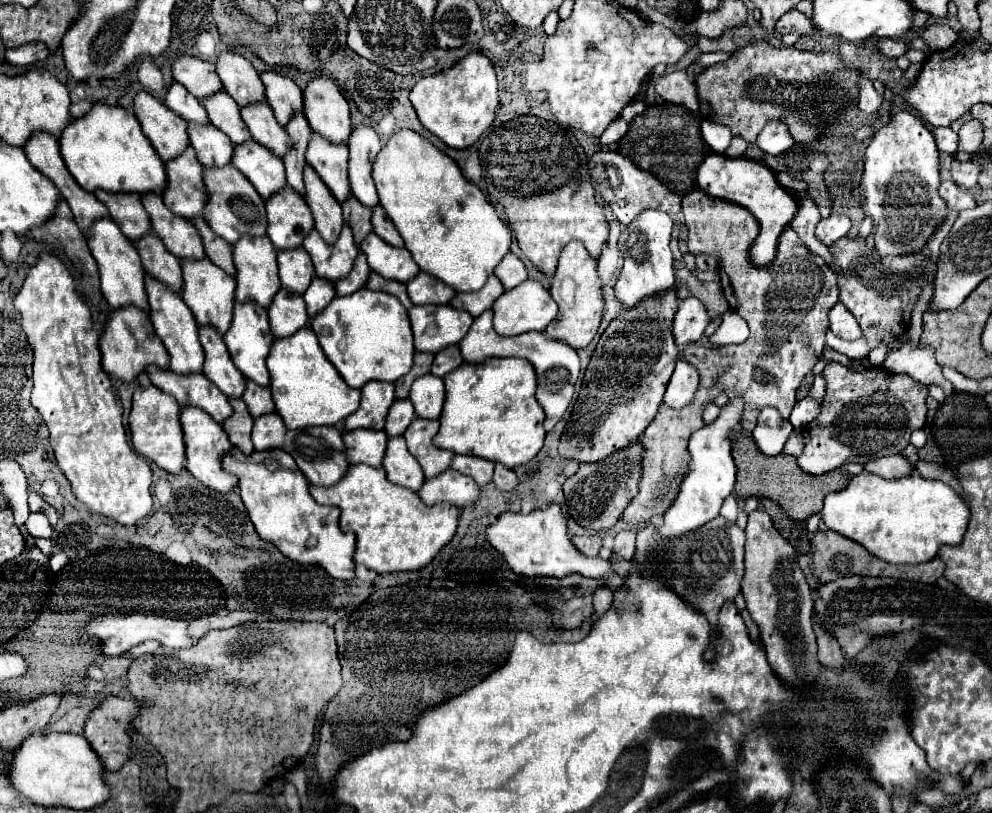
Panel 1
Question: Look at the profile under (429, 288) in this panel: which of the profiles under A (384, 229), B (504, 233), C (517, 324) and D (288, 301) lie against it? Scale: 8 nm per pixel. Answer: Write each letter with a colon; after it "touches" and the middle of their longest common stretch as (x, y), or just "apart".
A: apart
B: touches (439, 279)
C: apart
D: apart

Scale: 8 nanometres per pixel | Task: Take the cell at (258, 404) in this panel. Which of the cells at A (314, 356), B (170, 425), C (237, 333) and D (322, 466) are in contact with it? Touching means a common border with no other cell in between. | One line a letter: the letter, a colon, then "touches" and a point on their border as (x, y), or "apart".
A: touches (272, 399)
B: apart
C: touches (257, 383)
D: touches (264, 414)

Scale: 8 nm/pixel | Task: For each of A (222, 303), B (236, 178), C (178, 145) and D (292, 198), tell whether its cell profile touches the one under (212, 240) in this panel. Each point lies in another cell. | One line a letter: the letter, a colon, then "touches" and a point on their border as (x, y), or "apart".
A: touches (219, 267)
B: touches (214, 231)
C: apart
D: apart

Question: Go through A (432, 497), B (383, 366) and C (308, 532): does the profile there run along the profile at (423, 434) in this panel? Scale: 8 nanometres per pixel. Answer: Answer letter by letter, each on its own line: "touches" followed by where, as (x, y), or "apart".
A: touches (438, 474)
B: apart
C: apart

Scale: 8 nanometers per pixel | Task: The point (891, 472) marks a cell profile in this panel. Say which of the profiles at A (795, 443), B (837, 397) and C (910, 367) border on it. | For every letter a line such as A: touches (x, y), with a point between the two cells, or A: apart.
A: apart
B: touches (882, 457)
C: apart

